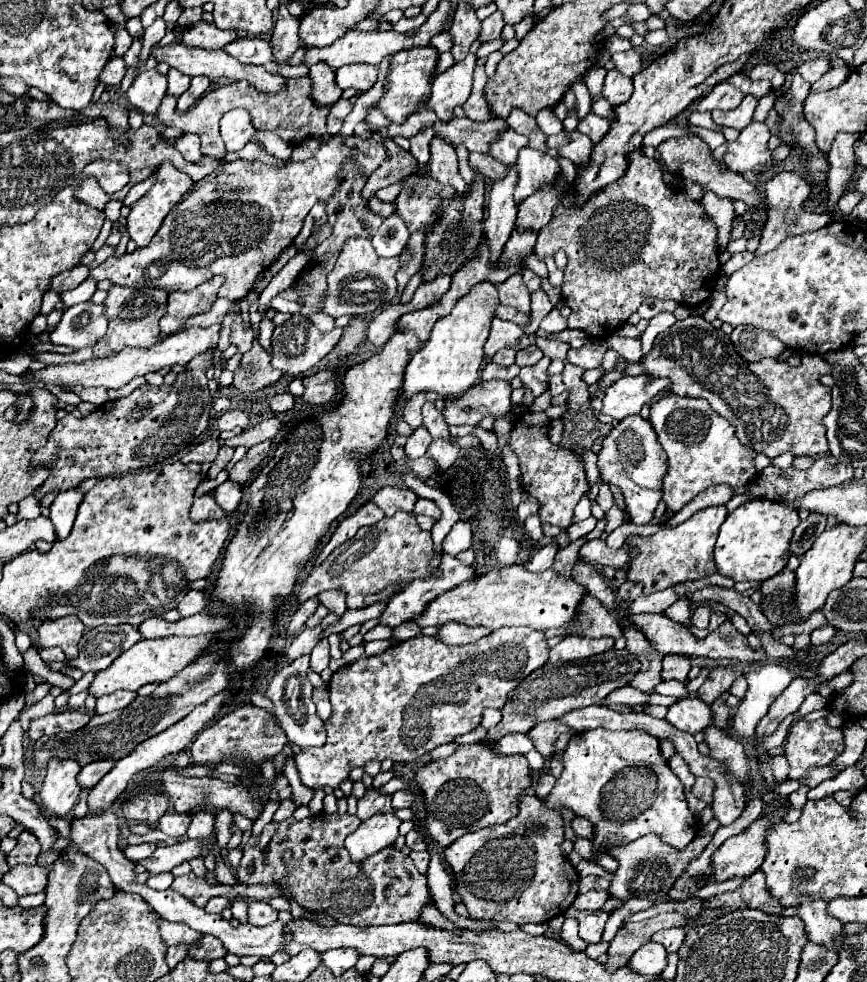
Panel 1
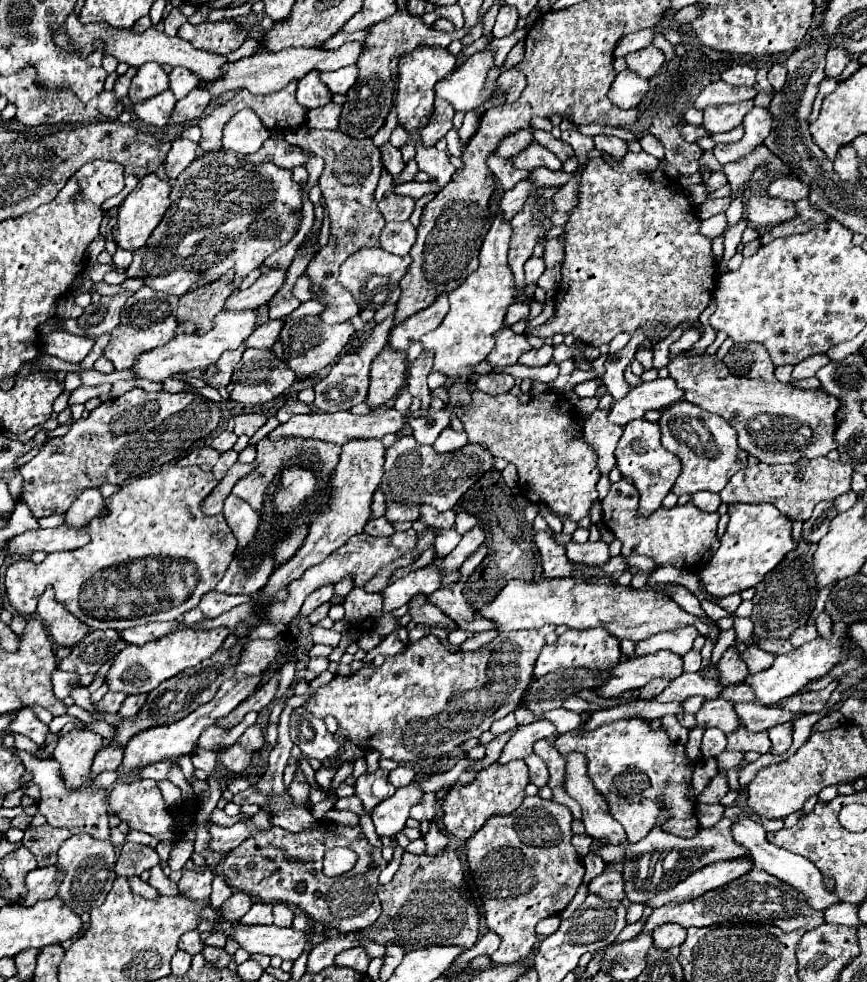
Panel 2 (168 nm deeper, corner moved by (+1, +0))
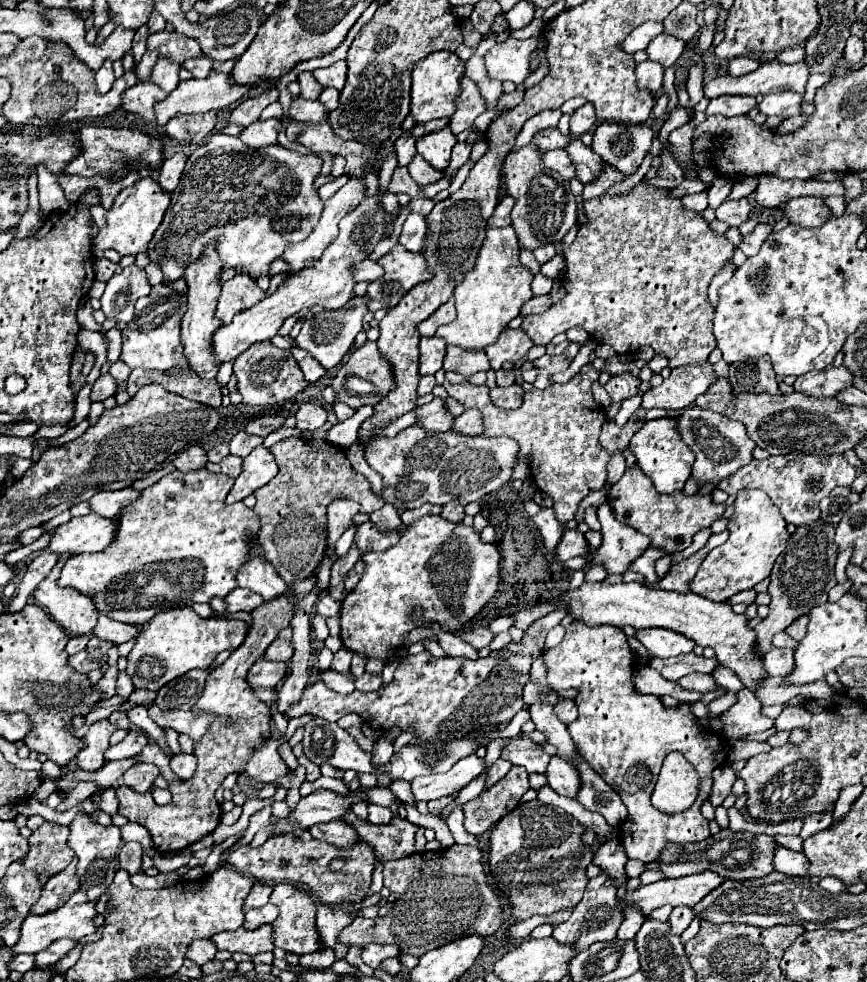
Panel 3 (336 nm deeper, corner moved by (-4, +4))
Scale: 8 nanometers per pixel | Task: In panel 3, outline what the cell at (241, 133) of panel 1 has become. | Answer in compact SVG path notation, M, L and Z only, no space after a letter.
M254 120L238 136L250 148L262 148L276 144L276 134L280 130L280 120Z

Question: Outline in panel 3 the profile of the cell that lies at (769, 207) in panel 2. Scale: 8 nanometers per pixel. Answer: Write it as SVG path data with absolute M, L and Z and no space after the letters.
M822 198L788 200L786 204L780 206L780 210L790 220L790 224L798 224L804 228L818 228L832 214L830 208L822 202Z

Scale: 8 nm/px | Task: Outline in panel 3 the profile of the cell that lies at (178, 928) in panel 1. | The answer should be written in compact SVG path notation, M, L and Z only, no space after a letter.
M200 938L200 940L194 940L190 946L188 946L188 952L186 952L186 958L194 960L198 966L202 966L204 962L212 960L216 954L216 946L212 944L210 938Z

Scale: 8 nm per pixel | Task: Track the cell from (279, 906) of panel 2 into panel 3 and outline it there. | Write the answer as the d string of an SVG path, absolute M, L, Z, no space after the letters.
M276 884L270 896L270 902L280 908L280 914L274 922L274 944L292 954L310 954L322 948L318 930L316 930L316 902L308 896L308 892L294 888L290 884Z

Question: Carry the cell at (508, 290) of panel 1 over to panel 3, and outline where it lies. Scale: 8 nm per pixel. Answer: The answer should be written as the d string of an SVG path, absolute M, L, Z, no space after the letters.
M532 144L506 156L504 176L508 194L516 198L516 206L512 208L512 226L518 234L520 250L536 250L548 242L562 240L576 224L576 200L568 182L542 166L540 152Z

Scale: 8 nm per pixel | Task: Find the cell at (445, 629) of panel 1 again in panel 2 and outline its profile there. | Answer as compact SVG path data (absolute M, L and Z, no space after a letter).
M489 630L489 632L479 632L479 634L475 634L473 638L469 638L467 642L463 642L463 644L461 644L461 648L463 648L463 650L471 650L471 652L475 652L475 650L479 650L481 646L489 644L495 636L497 636L497 632L495 632L495 630Z

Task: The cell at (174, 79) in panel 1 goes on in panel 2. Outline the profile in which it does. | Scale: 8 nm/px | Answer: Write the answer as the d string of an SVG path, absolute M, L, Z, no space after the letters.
M177 66L177 68L169 74L169 78L171 78L171 92L175 94L177 100L183 98L183 96L187 96L187 94L189 94L193 88L197 88L197 84L199 84L199 78L197 78L191 70L181 68L181 66Z

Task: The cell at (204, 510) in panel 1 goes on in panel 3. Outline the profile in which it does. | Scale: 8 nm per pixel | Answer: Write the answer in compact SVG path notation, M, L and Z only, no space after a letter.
M256 446L242 462L242 474L236 478L226 496L226 504L234 504L250 496L256 488L268 484L276 476L276 462L268 448Z

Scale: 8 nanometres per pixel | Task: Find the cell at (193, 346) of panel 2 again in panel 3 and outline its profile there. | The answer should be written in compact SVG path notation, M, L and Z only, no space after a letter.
M366 200L354 212L344 216L338 226L340 226L338 238L324 250L324 254L320 256L320 260L314 266L304 268L300 274L292 276L284 286L280 286L274 294L266 296L252 308L238 312L230 324L218 328L218 332L212 338L212 352L214 352L216 360L234 362L236 356L240 356L240 352L244 352L248 346L276 336L282 322L300 310L308 310L314 304L320 304L328 310L336 310L348 302L348 298L352 296L352 288L356 284L352 280L352 274L348 268L354 262L364 260L374 250L380 236L384 234L382 210L376 200Z

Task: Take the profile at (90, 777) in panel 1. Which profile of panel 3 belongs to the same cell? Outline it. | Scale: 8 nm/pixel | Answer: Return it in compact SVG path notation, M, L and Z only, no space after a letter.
M130 730L128 736L118 742L116 746L110 746L104 754L104 758L110 760L124 760L124 758L132 758L136 754L142 752L142 748L148 744L148 736L144 736L142 730Z

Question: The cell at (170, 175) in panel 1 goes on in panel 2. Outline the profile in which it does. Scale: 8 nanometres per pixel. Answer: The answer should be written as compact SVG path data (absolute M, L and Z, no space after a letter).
M145 176L143 180L139 180L137 188L121 202L119 212L117 212L117 234L115 234L115 242L117 242L119 248L133 252L133 250L139 250L147 242L147 238L151 236L151 232L155 230L155 226L163 218L163 212L171 204L169 192L171 192L169 182L159 180L157 176Z

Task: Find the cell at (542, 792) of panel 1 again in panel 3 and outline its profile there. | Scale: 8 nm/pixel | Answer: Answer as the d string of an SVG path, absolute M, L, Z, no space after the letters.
M514 738L502 750L502 758L510 760L512 764L524 766L528 770L528 774L542 774L550 762L550 756L528 738Z

